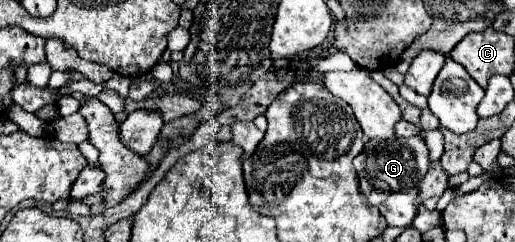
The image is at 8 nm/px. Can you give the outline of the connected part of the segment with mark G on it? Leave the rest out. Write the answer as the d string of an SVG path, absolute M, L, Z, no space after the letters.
M393 136L389 140L367 140L361 154L355 156L353 166L357 170L361 192L367 196L367 202L381 212L389 226L407 226L415 216L415 182L419 182L429 170L429 150L423 138Z

